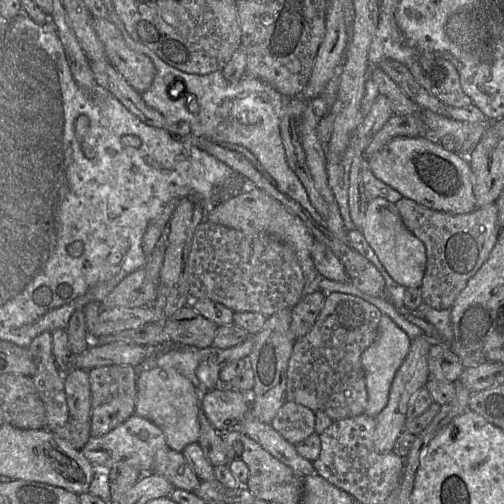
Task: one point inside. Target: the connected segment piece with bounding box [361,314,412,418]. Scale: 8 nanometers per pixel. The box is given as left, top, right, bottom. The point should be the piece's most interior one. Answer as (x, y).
(380, 361)

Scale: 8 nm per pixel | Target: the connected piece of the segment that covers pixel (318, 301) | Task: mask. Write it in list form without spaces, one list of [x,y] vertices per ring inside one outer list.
[[[317,290],[305,295],[292,308],[290,325],[292,339],[298,339],[311,330],[324,306],[325,299],[326,294]]]

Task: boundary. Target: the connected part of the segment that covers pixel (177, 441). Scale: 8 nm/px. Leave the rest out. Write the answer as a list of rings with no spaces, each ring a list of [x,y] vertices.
[[[173,368],[139,369],[135,413],[161,428],[167,445],[177,452],[199,440],[201,397],[193,383]]]

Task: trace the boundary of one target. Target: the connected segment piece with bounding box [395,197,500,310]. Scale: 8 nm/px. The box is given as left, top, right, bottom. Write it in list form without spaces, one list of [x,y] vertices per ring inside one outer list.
[[[405,197],[395,205],[404,225],[426,247],[427,264],[420,286],[423,301],[437,310],[451,309],[457,296],[487,260],[497,242],[500,228],[496,203],[466,214],[433,210]]]

